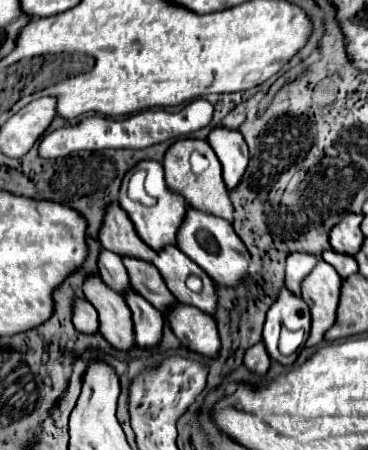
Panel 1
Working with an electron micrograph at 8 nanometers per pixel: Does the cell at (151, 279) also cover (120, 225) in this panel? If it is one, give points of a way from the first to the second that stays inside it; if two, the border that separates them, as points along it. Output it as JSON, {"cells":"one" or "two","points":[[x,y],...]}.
{"cells":"two","points":[[122,258],[138,258],[140,261],[150,262],[151,264],[153,264]]}

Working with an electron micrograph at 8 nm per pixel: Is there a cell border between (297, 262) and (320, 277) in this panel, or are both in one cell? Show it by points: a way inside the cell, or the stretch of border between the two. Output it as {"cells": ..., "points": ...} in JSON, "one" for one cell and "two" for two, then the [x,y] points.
{"cells":"two","points":[[301,296],[302,281],[312,272],[312,269],[314,269],[314,267],[317,265],[319,258]]}

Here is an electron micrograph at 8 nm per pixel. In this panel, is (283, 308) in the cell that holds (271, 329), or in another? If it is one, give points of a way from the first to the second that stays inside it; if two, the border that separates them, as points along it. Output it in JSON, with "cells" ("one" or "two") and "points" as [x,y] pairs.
{"cells":"one","points":[[269,328],[276,308]]}

